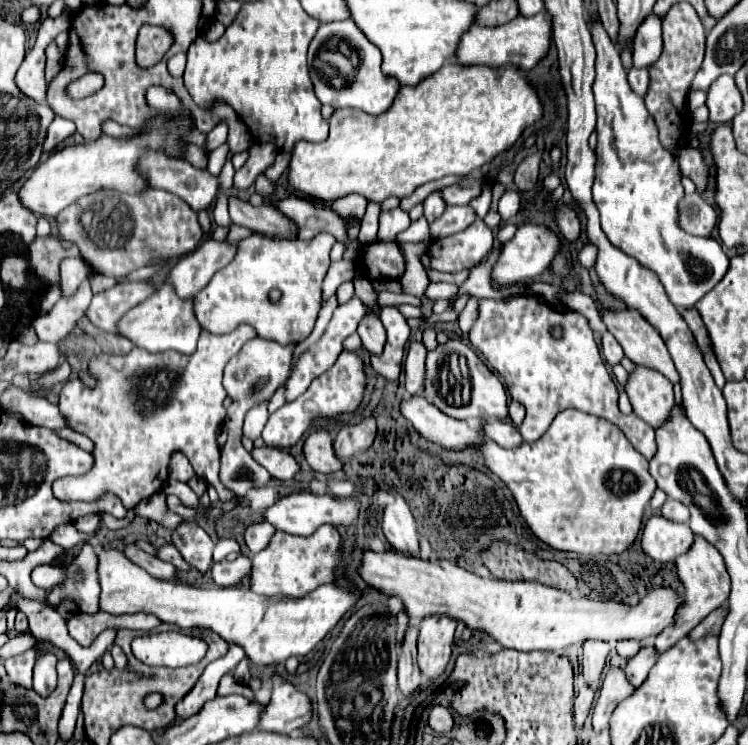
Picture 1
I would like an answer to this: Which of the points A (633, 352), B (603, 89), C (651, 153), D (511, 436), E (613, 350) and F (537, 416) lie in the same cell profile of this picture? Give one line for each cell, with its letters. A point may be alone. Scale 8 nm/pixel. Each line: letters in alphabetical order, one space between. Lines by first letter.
A
B C
D
E
F

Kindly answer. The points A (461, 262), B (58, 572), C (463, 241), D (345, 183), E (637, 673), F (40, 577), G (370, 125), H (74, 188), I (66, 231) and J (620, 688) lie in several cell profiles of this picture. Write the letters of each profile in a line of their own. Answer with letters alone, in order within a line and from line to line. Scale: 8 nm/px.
A C
B F
D G
E
H
I
J

